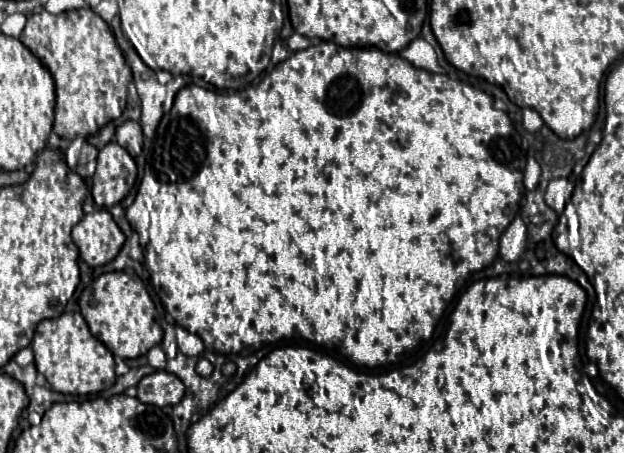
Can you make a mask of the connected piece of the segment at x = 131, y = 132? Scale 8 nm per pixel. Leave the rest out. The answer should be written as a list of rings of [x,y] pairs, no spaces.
[[[124,121],[116,129],[116,141],[132,155],[136,157],[142,151],[142,127],[138,121]]]

